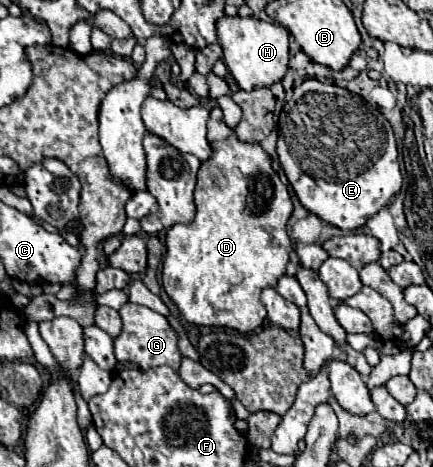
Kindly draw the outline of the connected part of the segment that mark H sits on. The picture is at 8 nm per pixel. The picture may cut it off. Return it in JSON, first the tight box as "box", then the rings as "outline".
{"box":[217,16,289,90],"outline":[[[225,16],[217,22],[217,40],[231,76],[243,90],[271,86],[279,82],[289,68],[289,32],[281,24],[261,22],[253,16]]]}

